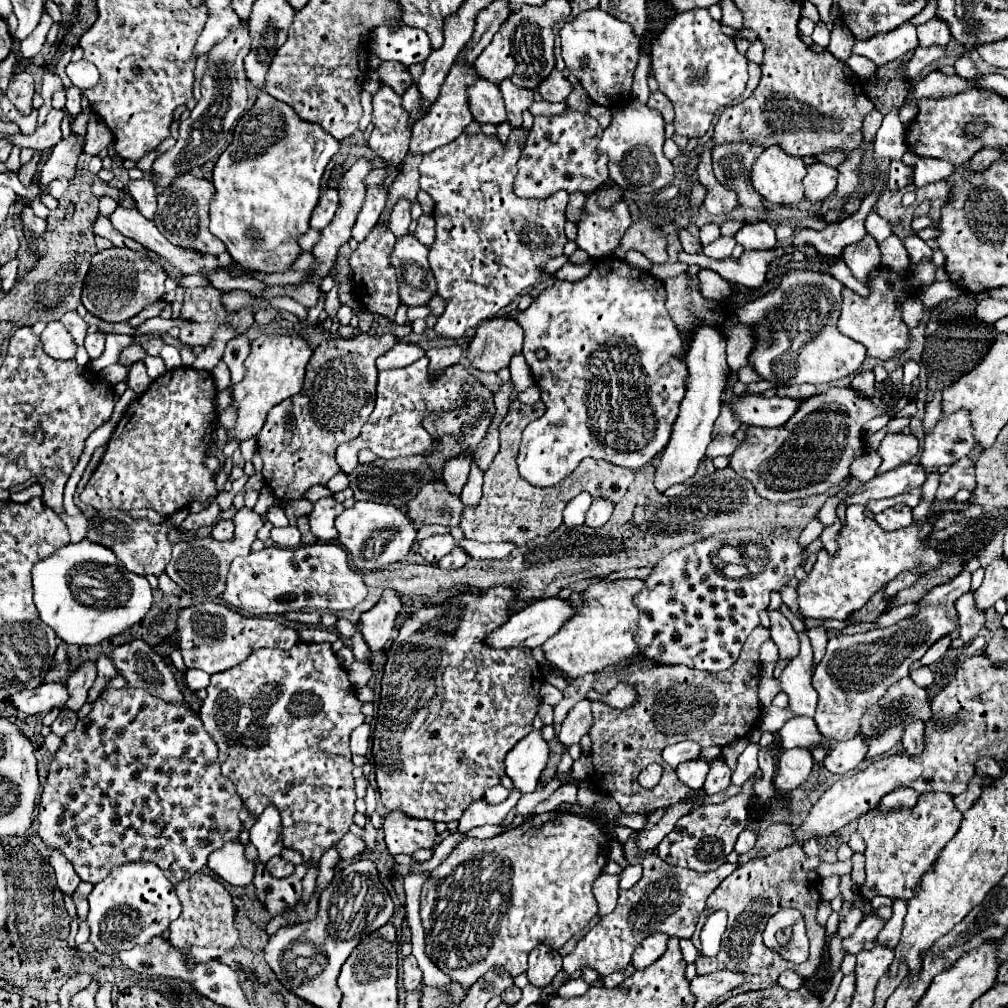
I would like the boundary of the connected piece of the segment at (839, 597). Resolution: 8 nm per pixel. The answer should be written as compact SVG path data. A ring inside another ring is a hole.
M849 506L847 516L845 516L845 526L837 532L837 546L839 550L835 554L829 554L825 548L821 548L815 556L815 562L807 574L805 580L797 584L797 594L799 594L799 610L803 612L805 618L835 618L835 620L847 620L853 612L861 610L875 592L883 590L885 584L895 580L901 572L905 570L919 570L919 576L929 574L931 570L939 568L947 554L937 546L929 546L929 536L933 534L933 520L925 518L925 522L913 522L907 528L901 528L897 532L885 532L873 518L865 516L865 508L861 506Z

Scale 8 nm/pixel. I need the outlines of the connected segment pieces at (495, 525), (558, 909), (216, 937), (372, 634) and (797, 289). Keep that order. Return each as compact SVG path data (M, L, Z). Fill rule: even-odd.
M517 402L511 412L503 418L499 424L499 434L501 434L501 448L489 468L485 470L485 482L483 482L483 494L477 506L463 506L461 522L459 528L465 532L465 538L479 540L479 542L505 542L511 540L517 546L523 546L525 542L537 538L537 536L547 536L555 528L561 526L563 522L563 508L569 500L573 500L579 492L589 492L593 498L609 498L613 502L619 502L623 494L627 492L629 484L633 482L635 474L629 468L621 468L615 464L609 464L607 460L593 460L585 458L573 474L569 474L561 484L551 486L551 488L535 488L527 480L521 478L515 458L517 458L517 448L521 442L521 432L529 422L535 418L541 418L545 414L545 404L521 404Z
M559 810L527 816L517 828L503 832L501 836L495 836L489 840L465 838L463 842L457 844L457 848L449 854L449 858L431 872L431 876L425 880L423 890L421 890L421 922L425 928L427 956L437 964L437 968L441 972L445 972L451 980L465 984L465 988L475 984L477 978L481 978L493 966L505 966L513 976L523 974L527 968L527 956L539 942L553 944L553 948L559 950L569 938L573 938L577 932L581 932L585 926L589 926L591 918L597 916L599 908L597 908L597 900L593 896L593 880L597 880L597 876L603 872L603 868L607 864L609 844L611 844L611 836L609 836L609 832L605 832L603 824L595 816L579 816L573 812L559 812Z
M197 872L189 880L181 880L181 884L177 884L177 896L181 900L183 912L169 926L169 942L175 948L183 948L195 962L207 962L223 956L235 946L239 934L233 926L235 908L231 894L215 876Z
M389 588L383 592L381 600L371 610L361 614L361 634L371 650L381 650L387 644L395 626L395 618L401 612L401 606L401 598Z
M789 270L775 290L737 310L739 322L751 326L755 346L749 354L749 364L763 380L775 386L803 382L817 386L859 370L865 360L865 348L837 330L843 288L845 284L833 280L829 272ZM769 336L773 336L773 344L769 344Z

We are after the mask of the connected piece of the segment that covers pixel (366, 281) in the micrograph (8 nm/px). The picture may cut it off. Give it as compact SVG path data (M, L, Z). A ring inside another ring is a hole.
M377 226L371 230L371 234L357 246L357 250L351 254L349 264L353 270L353 284L355 284L355 296L369 312L379 312L387 316L389 320L395 318L399 296L397 296L397 276L393 266L389 264L389 254L395 246L395 236L387 226Z

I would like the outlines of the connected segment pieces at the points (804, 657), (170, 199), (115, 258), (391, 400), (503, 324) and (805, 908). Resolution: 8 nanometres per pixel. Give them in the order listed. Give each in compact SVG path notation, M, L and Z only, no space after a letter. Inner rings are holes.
M799 632L801 650L789 662L779 676L781 690L789 696L789 708L799 716L813 716L817 708L817 690L811 684L813 678L813 648L805 632Z
M185 174L173 180L173 184L165 188L165 192L161 192L157 200L159 208L153 222L171 244L177 244L181 248L193 248L197 252L205 252L211 256L219 256L221 252L225 252L225 244L209 232L209 204L213 196L215 196L215 188L209 180L197 178L193 174Z
M127 246L109 248L97 252L91 260L91 268L85 278L83 288L83 306L107 322L125 322L139 314L147 304L153 304L165 294L165 270L155 264L147 254L135 252Z
M423 356L417 362L413 362L407 368L399 370L381 370L379 372L379 384L377 384L377 404L373 414L369 416L369 422L363 426L357 440L341 444L337 448L337 464L345 474L353 472L357 468L357 454L359 450L371 450L377 458L401 458L401 456L415 456L415 454L433 454L441 452L445 460L457 458L457 456L473 456L479 442L483 440L491 420L495 416L495 402L493 392L477 380L469 370L465 370L461 364L445 368L445 372L431 376L429 372L429 358ZM467 396L473 400L481 400L485 406L485 414L479 416L477 424L469 428L469 432L461 432L461 436L445 436L445 440L433 440L429 432L423 428L423 420L429 414L445 414L453 408L461 408L467 404Z
M489 318L479 324L475 338L469 344L469 362L483 372L509 368L511 358L521 354L525 334L521 326L507 318Z
M791 844L787 848L773 852L773 856L749 860L747 864L737 866L737 870L729 876L729 880L723 880L713 890L713 894L707 898L707 906L703 914L699 916L697 930L691 938L695 948L699 950L699 958L695 960L697 974L711 974L717 970L741 970L747 974L747 980L741 986L741 992L759 990L759 988L777 984L777 978L783 970L795 970L799 976L809 980L819 970L823 962L823 948L825 948L825 928L817 924L817 906L821 902L821 896L817 892L817 884L821 880L817 874L817 868L821 862L823 862L821 856L807 856L801 844ZM779 908L797 908L805 918L811 948L809 948L809 958L803 964L791 964L783 958L777 958L777 952L763 944L761 936L763 936L765 924ZM715 910L727 910L729 926L727 926L727 932L723 934L719 954L705 956L701 954L699 932L705 918L713 914Z

